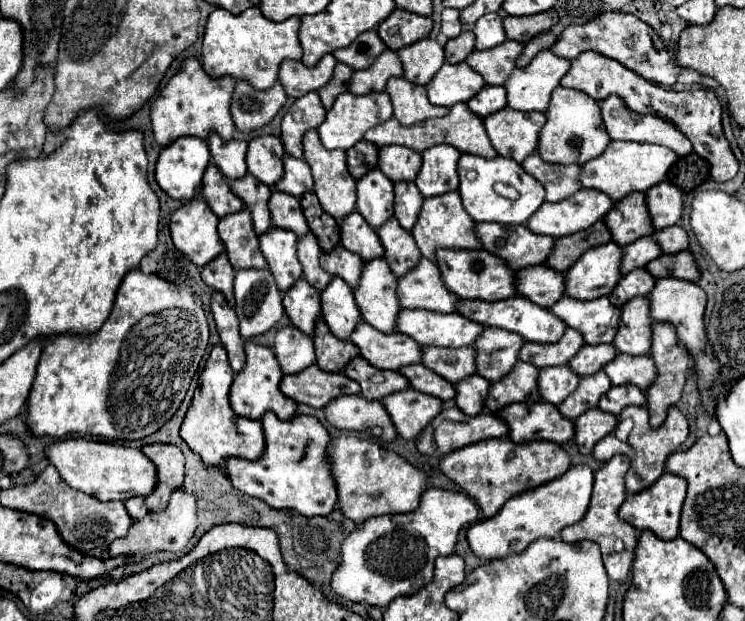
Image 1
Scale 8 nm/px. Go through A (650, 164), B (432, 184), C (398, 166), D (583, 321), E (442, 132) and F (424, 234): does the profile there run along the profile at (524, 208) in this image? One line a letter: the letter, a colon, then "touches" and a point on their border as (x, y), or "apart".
A: apart
B: touches (457, 171)
C: apart
D: apart
E: touches (479, 155)
F: touches (465, 208)

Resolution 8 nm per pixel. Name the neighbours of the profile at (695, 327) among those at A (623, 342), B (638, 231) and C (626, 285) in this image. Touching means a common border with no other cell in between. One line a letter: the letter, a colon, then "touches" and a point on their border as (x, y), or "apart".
A: touches (649, 307)
B: apart
C: touches (651, 288)

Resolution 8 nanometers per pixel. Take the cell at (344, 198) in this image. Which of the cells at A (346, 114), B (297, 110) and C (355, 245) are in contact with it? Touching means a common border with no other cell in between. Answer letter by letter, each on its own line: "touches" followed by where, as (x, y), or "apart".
A: touches (325, 146)
B: touches (301, 140)
C: touches (347, 214)

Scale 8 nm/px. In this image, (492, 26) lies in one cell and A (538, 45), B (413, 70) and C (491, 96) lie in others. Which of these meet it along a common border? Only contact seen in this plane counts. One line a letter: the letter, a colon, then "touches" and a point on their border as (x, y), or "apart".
A: apart
B: apart
C: apart

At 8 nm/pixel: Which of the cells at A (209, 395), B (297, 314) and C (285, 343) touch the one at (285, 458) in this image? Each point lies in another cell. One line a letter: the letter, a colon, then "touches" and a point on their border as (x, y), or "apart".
A: touches (261, 452)
B: apart
C: apart

